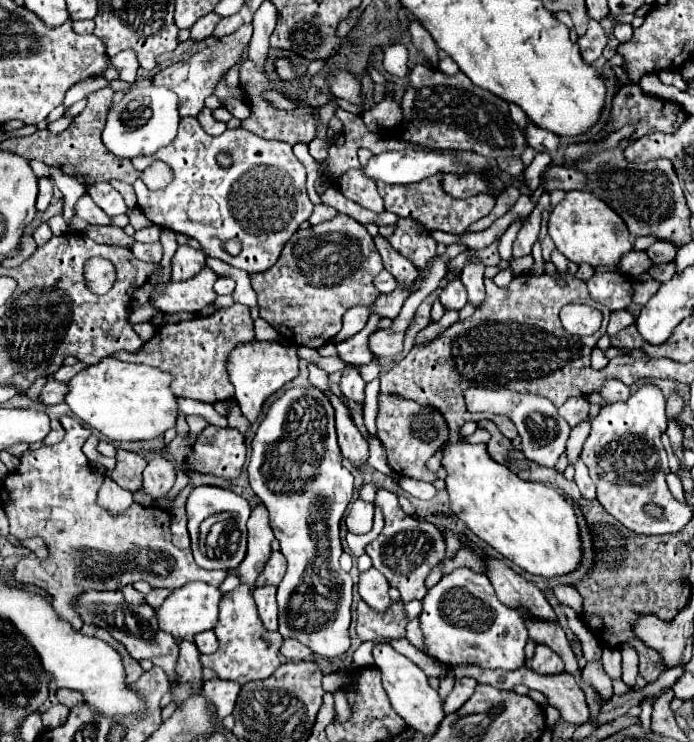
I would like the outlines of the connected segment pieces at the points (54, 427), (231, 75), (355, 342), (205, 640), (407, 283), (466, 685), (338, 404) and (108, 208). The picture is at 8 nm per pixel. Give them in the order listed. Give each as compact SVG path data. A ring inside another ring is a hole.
M51 421L51 431L49 431L49 435L43 439L43 443L45 443L45 445L55 445L55 443L59 443L59 441L63 439L63 435L65 435L65 431L63 431L61 423L59 423L59 421Z
M247 45L245 51L243 51L243 57L241 61L237 63L237 65L234 65L225 76L225 80L229 87L236 87L239 85L239 69L241 65L244 63L244 61L247 59L248 47L249 45Z
M373 315L373 317L369 319L369 323L365 325L365 329L361 329L357 335L349 337L347 341L337 343L337 345L335 345L337 355L339 355L343 361L347 361L347 363L357 363L357 365L369 363L369 361L373 359L373 355L371 355L371 351L367 349L367 337L369 337L373 331L377 331L379 319L381 319L381 317Z
M203 631L203 633L195 635L195 645L197 645L199 653L203 653L203 655L215 653L217 651L217 637L213 631Z
M375 237L375 245L383 259L385 269L395 277L397 287L401 287L401 289L413 287L419 273L415 273L415 267L411 265L411 261L407 261L405 257L399 257L399 253L395 253L395 249L391 249L391 245L387 245L387 241L383 237Z
M471 677L457 679L453 691L445 699L445 713L455 713L473 695L475 687L477 687L477 681L471 679Z
M331 395L331 403L335 405L335 419L337 419L337 441L341 447L341 453L345 459L349 459L357 469L363 469L363 465L369 459L369 443L367 439L351 425L351 415L347 413L347 407L343 401L335 395Z
M95 183L95 185L89 185L89 187L87 187L87 193L89 193L91 199L95 201L95 205L99 205L109 217L127 213L127 205L125 205L121 193L115 191L109 183Z

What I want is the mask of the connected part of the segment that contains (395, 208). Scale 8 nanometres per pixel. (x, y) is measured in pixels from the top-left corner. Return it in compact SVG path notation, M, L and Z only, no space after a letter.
M441 175L439 177L427 177L427 181L417 181L411 185L387 185L383 181L377 181L379 195L385 199L385 209L395 213L397 217L409 217L431 231L445 231L459 235L463 233L471 223L479 221L481 217L489 215L495 207L493 195L475 195L473 199L453 199L447 193L443 193L441 187Z

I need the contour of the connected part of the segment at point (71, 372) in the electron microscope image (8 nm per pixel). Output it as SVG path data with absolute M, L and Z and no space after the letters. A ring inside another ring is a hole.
M77 361L77 363L71 365L71 367L63 365L63 367L55 373L55 379L57 379L57 381L71 381L71 377L75 377L75 373L79 373L79 371L83 371L83 369L87 369L87 363L81 363L81 361Z

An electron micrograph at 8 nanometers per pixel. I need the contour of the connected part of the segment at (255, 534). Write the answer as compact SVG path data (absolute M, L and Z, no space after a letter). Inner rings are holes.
M263 503L253 505L247 529L249 529L249 545L247 545L247 557L243 565L239 565L239 575L241 575L239 579L241 583L255 587L255 579L259 577L263 565L267 563L267 557L271 555L271 541L273 541L267 509Z

